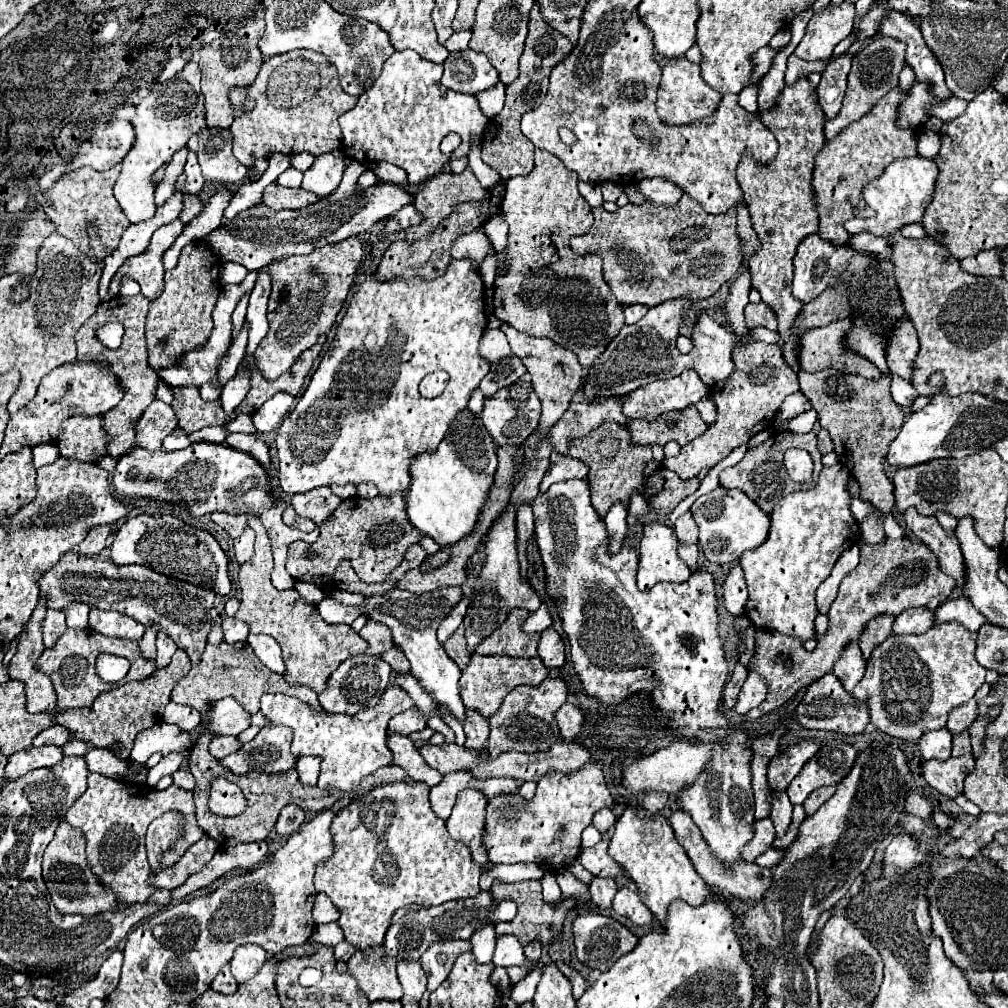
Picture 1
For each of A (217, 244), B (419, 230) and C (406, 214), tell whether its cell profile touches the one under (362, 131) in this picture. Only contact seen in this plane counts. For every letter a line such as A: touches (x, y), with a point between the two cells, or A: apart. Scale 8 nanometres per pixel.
A: touches (360, 162)
B: touches (430, 177)
C: apart

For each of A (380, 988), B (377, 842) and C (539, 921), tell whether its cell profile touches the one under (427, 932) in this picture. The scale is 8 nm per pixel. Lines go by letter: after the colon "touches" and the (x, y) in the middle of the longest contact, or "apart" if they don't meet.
A: touches (388, 954)
B: touches (451, 900)
C: touches (501, 900)

